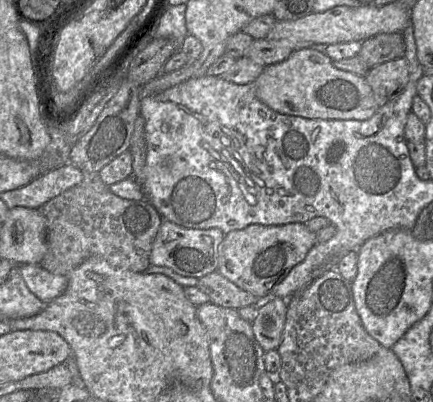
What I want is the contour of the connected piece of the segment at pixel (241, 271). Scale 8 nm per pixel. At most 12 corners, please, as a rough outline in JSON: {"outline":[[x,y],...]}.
{"outline":[[305,223],[225,234],[216,271],[261,299],[316,244]]}

